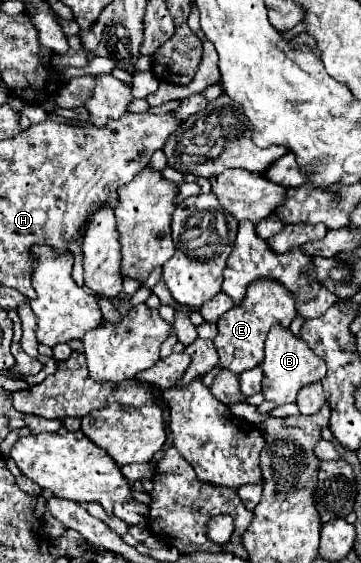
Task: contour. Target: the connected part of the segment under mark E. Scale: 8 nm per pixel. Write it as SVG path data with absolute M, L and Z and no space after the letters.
M262 278L252 282L244 300L218 320L218 336L214 338L214 346L220 356L220 366L234 370L236 374L258 366L262 362L262 350L270 328L278 322L288 326L296 314L296 296L290 294L290 290L284 288L278 280Z

